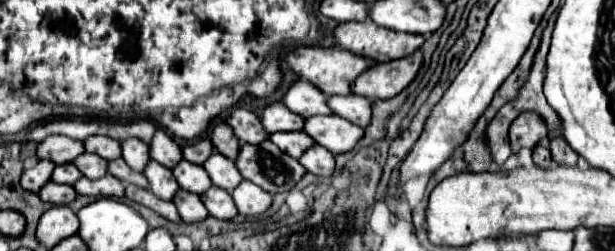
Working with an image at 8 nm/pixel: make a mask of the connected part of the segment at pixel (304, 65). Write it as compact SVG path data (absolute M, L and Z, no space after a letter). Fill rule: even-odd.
M299 46L295 52L287 56L287 64L303 78L315 84L327 96L347 96L351 92L351 84L357 76L375 66L375 60L365 60L365 56L353 56L353 52L345 52L343 48L321 48L321 46Z

